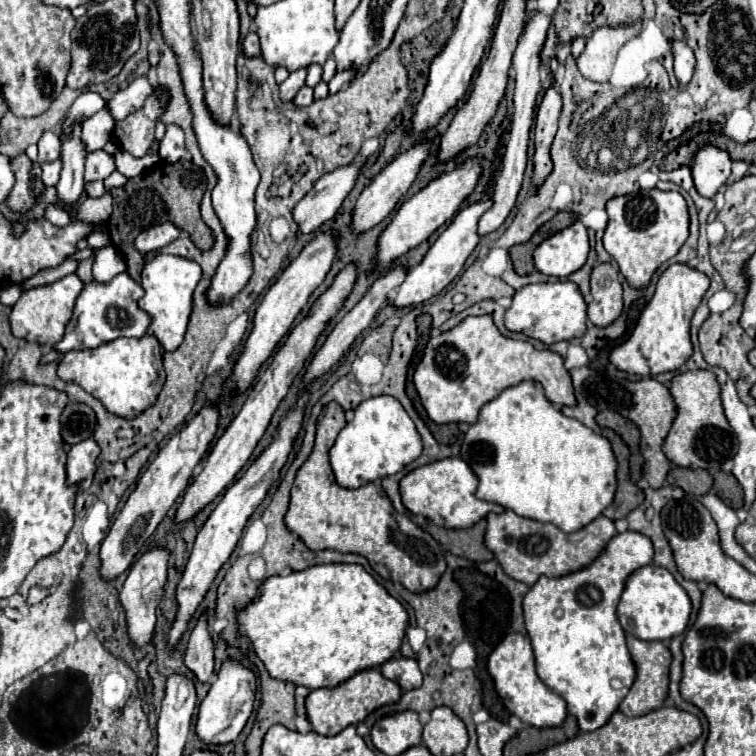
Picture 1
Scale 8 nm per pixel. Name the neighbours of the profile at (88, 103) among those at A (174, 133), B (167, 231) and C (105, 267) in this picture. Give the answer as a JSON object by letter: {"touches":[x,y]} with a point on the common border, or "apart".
{"A":"apart","B":"apart","C":"apart"}

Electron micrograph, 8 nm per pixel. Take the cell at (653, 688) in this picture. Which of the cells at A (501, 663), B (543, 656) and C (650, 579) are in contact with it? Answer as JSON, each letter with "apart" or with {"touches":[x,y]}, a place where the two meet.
{"A":"apart","B":{"touches":[634,670]},"C":{"touches":[645,639]}}

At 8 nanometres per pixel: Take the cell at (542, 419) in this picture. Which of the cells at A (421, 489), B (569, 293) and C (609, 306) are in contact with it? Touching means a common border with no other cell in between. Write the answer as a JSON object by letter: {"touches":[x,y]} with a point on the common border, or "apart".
{"A":{"touches":[477,485]},"B":"apart","C":"apart"}

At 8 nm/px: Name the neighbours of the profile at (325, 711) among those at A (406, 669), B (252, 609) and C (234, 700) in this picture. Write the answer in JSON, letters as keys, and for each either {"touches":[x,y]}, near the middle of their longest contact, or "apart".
{"A":{"touches":[390,679]},"B":{"touches":[344,679]},"C":"apart"}

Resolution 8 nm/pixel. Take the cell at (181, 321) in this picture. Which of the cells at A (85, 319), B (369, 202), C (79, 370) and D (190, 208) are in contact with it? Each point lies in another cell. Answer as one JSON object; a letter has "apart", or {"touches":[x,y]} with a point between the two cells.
{"A":{"touches":[143,309]},"B":"apart","C":{"touches":[157,339]},"D":{"touches":[141,272]}}

